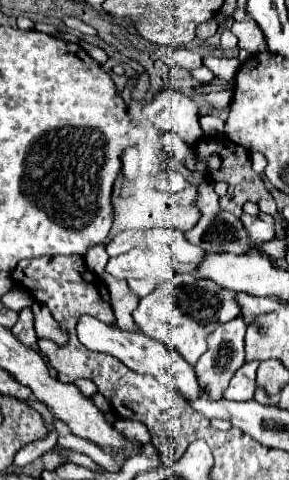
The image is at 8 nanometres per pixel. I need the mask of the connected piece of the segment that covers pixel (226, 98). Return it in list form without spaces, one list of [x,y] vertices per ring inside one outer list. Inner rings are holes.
[[[223,91],[223,93],[211,93],[211,95],[205,95],[205,99],[207,101],[211,101],[211,103],[215,103],[215,107],[227,107],[229,103],[231,103],[231,99],[233,99],[233,91]]]

